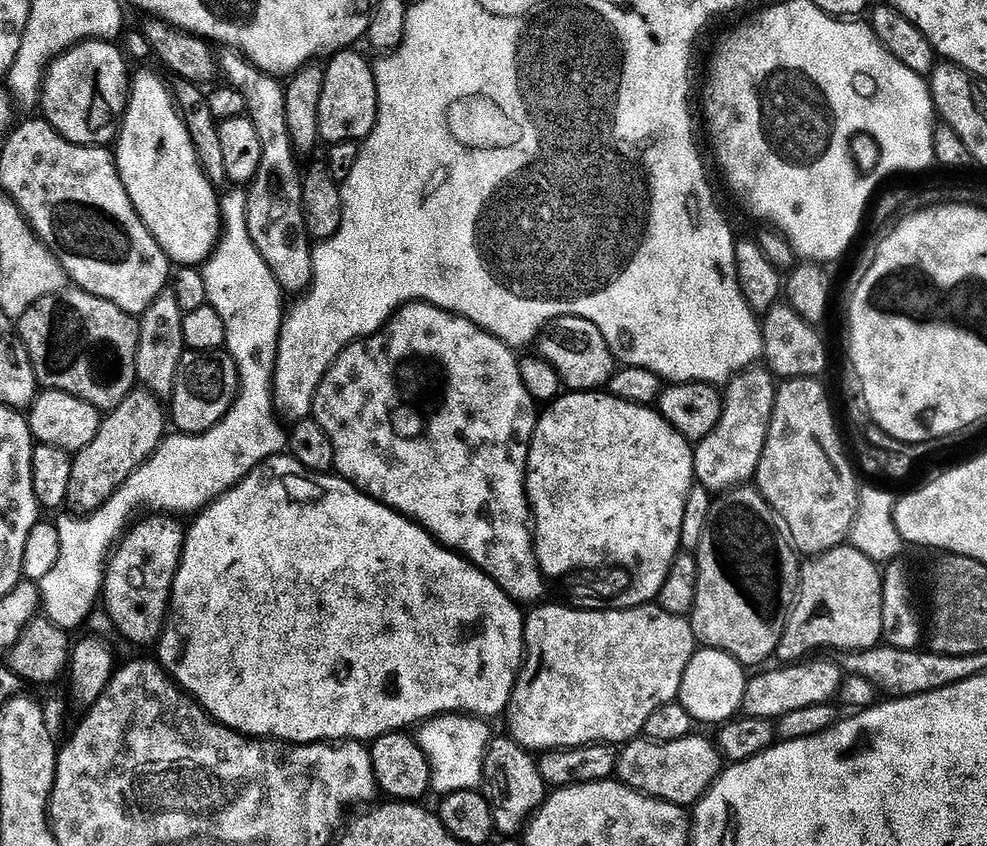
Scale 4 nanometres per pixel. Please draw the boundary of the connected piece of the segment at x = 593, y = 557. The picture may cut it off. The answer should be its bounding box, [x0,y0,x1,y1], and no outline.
[524,390,694,608]

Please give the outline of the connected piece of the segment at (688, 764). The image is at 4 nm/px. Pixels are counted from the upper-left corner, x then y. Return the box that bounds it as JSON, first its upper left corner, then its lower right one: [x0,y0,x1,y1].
[615,734,722,806]

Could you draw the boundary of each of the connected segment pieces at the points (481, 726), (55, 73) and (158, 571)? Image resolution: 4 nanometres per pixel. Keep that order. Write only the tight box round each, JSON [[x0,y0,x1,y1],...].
[[414,714,490,797],[39,40,130,146],[102,514,185,648]]

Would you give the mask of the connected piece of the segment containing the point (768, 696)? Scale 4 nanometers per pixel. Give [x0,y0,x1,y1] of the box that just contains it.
[743,658,846,722]

